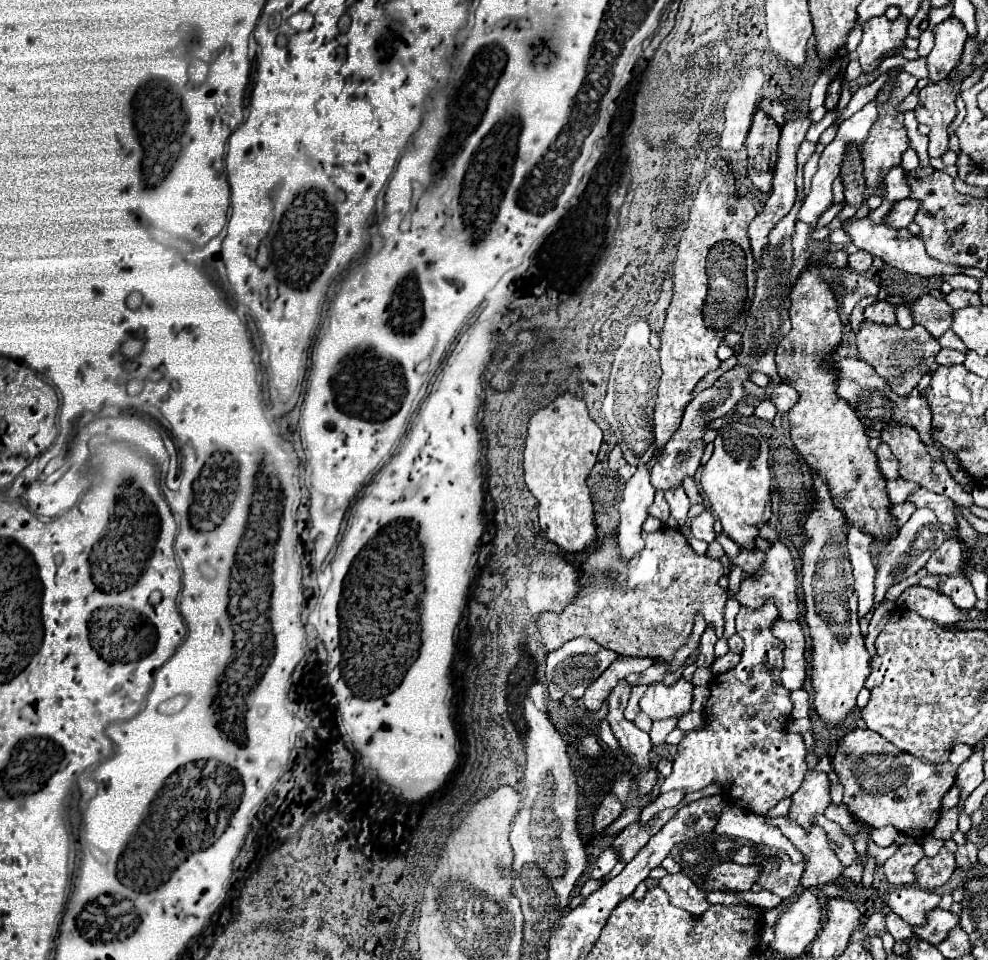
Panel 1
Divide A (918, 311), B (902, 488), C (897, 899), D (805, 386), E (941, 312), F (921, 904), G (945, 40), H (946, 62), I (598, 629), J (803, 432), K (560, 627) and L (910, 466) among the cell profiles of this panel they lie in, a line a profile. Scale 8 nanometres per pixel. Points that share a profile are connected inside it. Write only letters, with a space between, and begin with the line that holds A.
A E
B
C F
D J
G H
I K
L

